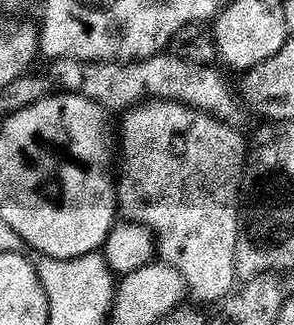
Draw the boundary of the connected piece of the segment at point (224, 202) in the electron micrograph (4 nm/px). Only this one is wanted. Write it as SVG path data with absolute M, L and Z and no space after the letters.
M149 101L133 107L131 111L123 116L124 124L120 127L120 151L124 154L124 160L120 163L120 179L116 183L116 197L118 200L118 211L129 223L138 223L142 227L148 227L156 240L156 249L159 258L173 267L184 278L185 288L190 292L197 304L216 303L227 300L233 294L237 286L238 272L236 270L236 242L240 232L240 200L242 198L242 180L246 166L246 139L238 132L232 131L231 126L218 123L207 115L201 115L199 111L190 111L179 105Z

